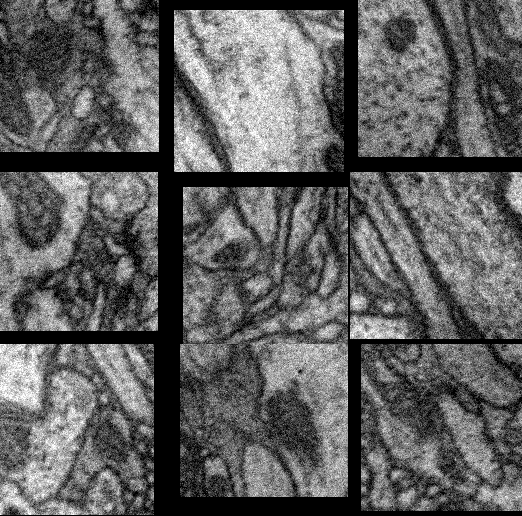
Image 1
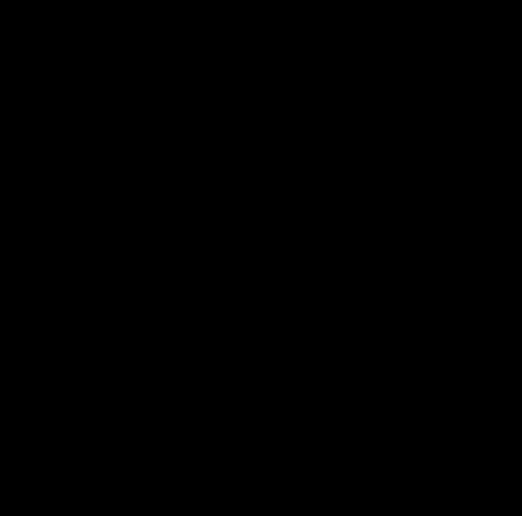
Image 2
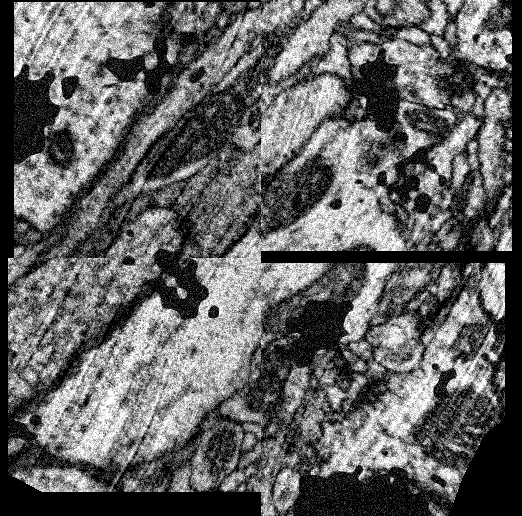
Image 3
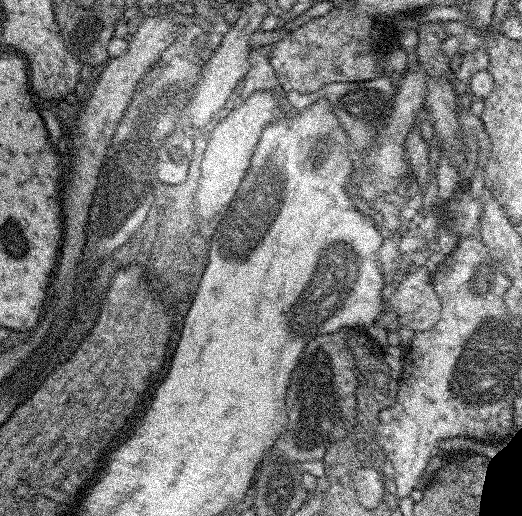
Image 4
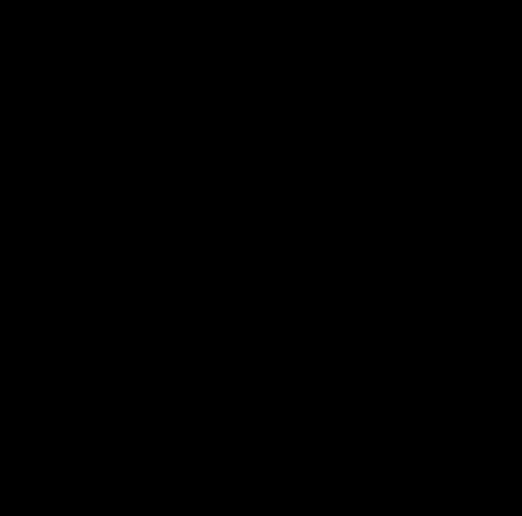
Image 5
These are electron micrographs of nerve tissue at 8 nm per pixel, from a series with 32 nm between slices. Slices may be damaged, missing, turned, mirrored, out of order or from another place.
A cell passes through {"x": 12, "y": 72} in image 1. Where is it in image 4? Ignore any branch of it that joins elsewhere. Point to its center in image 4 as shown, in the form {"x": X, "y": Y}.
{"x": 320, "y": 400}

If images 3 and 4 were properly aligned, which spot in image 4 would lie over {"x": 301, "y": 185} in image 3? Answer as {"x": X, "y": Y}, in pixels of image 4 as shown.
{"x": 260, "y": 199}

